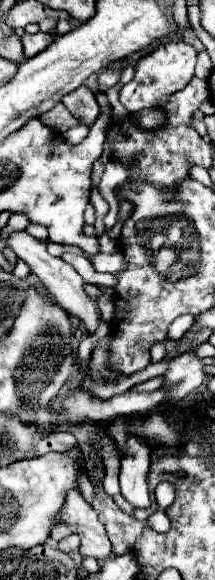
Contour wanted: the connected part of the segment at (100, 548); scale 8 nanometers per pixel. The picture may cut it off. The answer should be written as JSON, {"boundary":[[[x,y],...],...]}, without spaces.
{"boundary":[[[70,490],[64,510],[62,510],[62,522],[74,526],[74,532],[82,538],[80,552],[82,556],[94,556],[96,560],[110,558],[112,546],[104,524],[98,520],[98,514],[92,506],[80,504],[80,492]]]}

